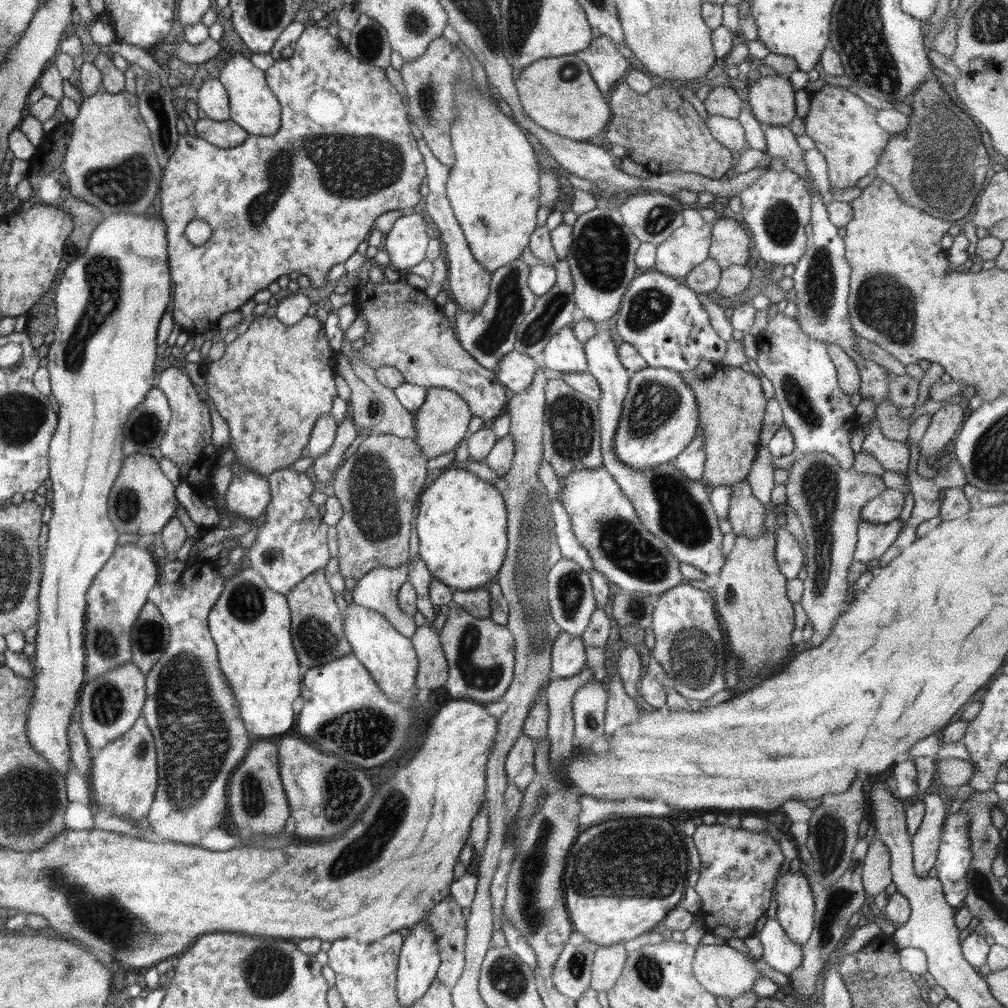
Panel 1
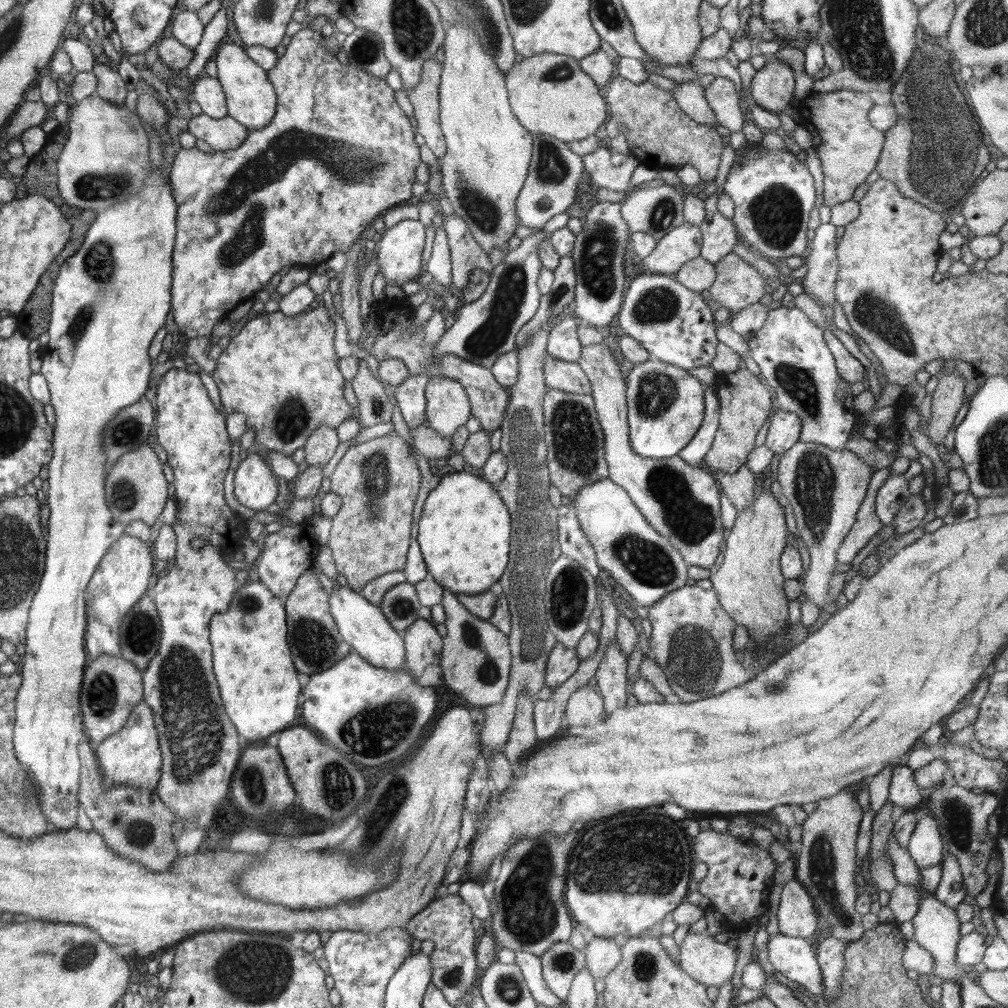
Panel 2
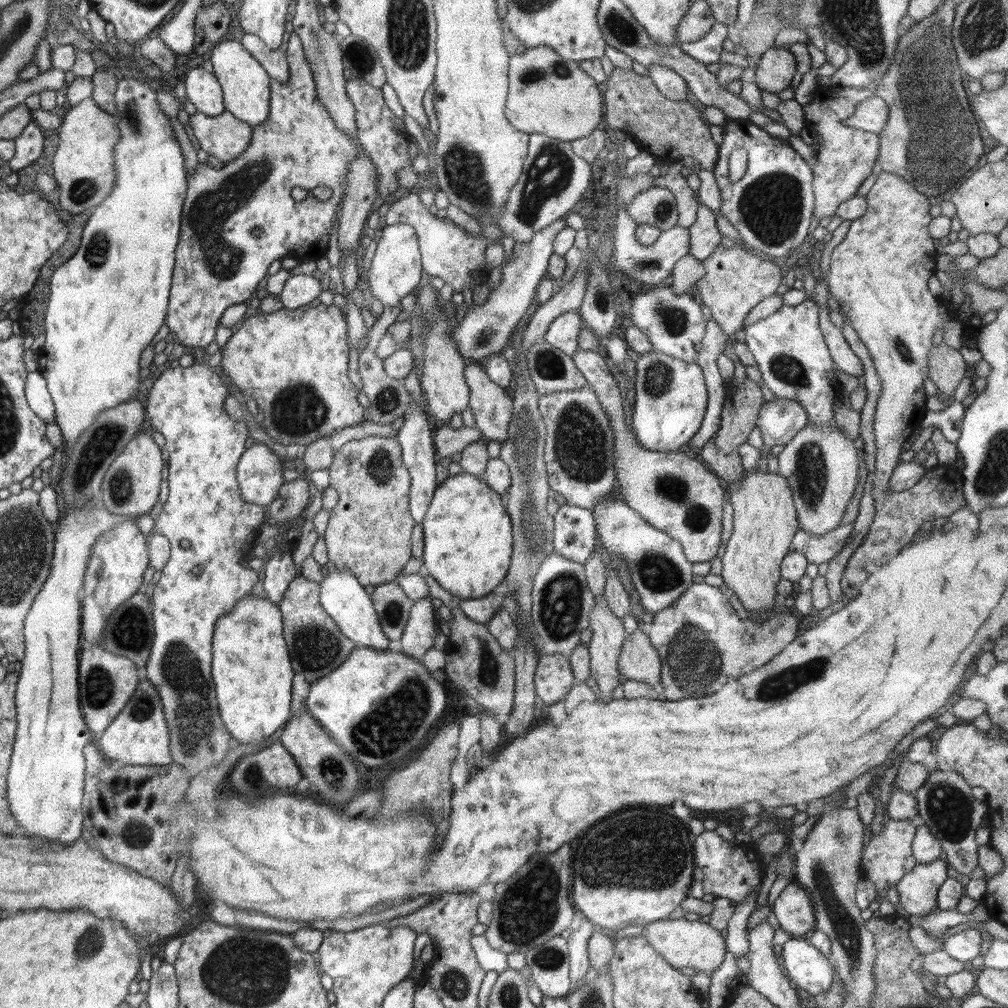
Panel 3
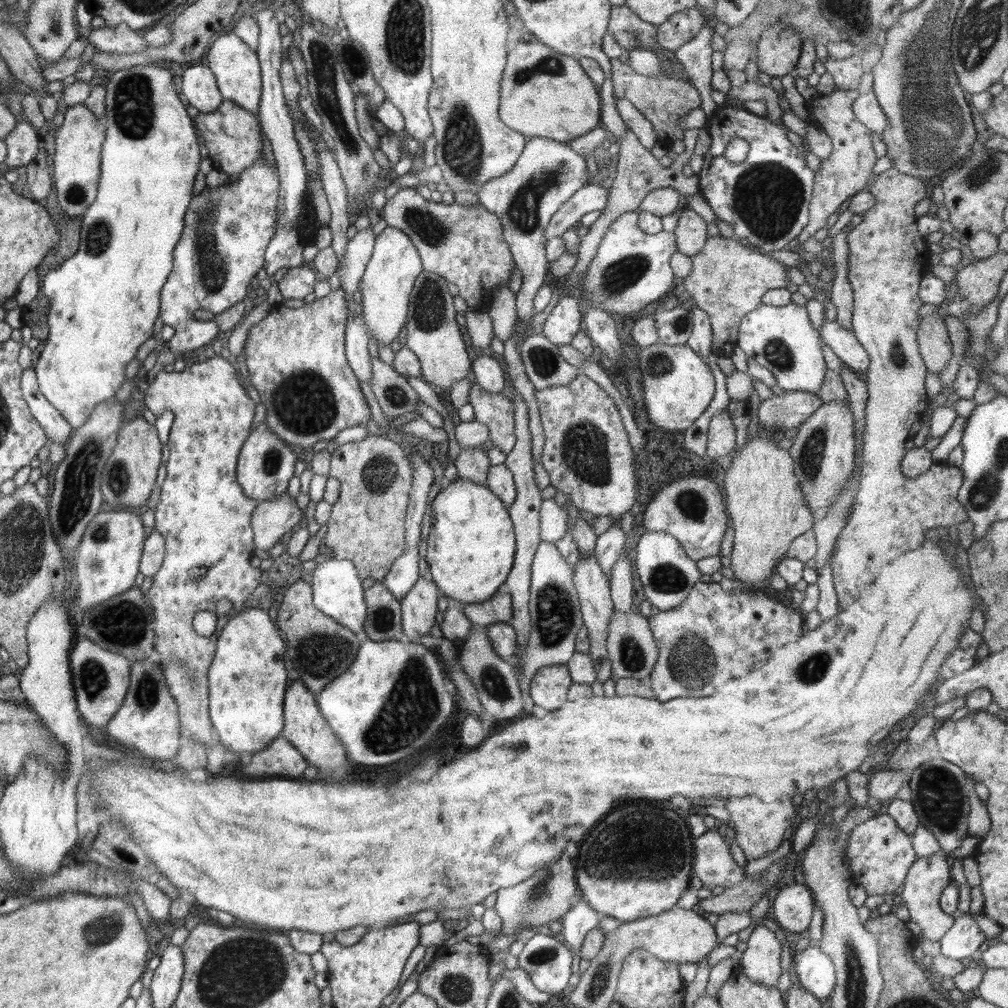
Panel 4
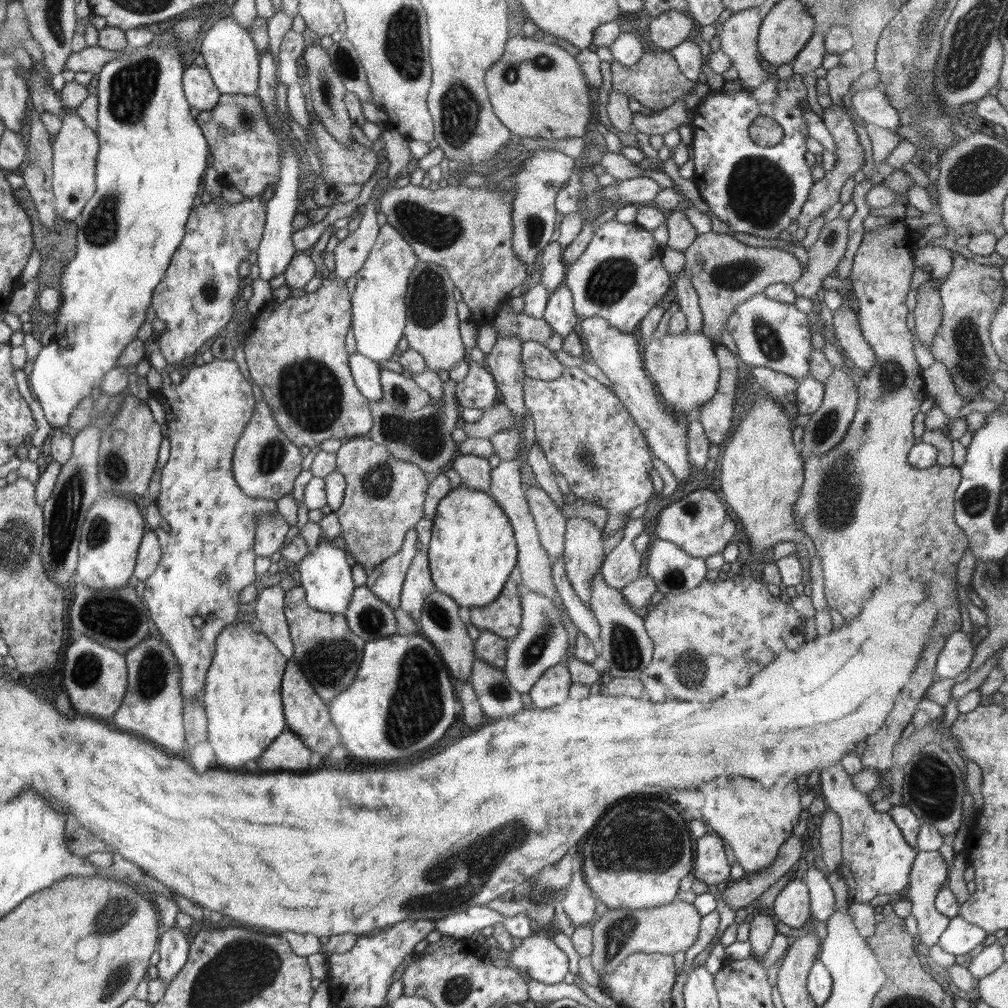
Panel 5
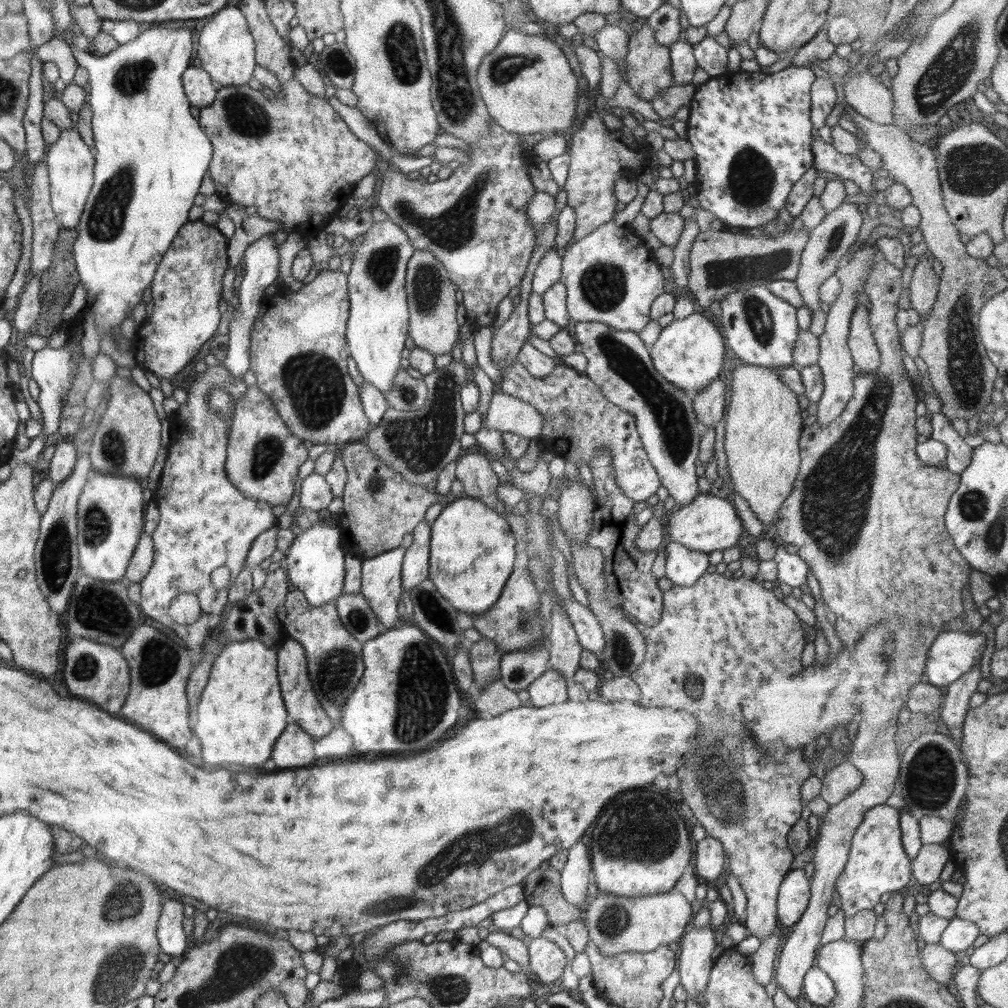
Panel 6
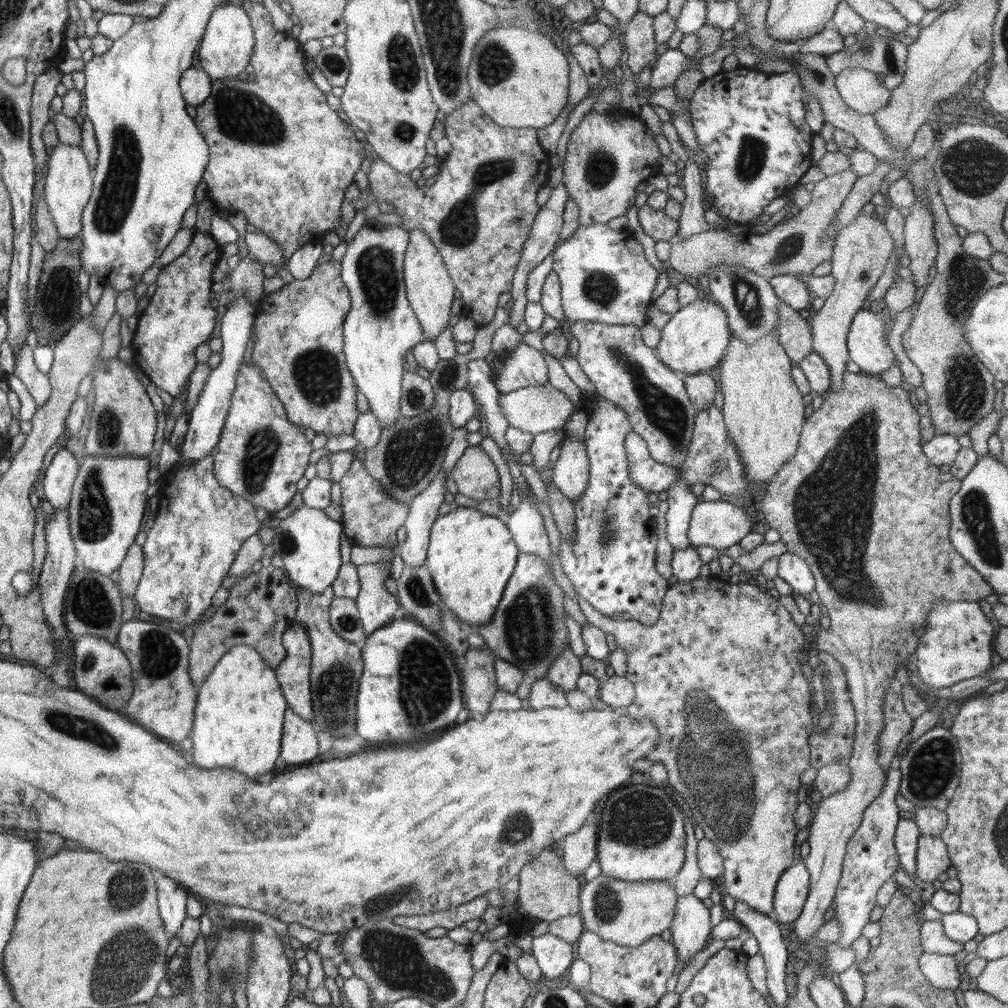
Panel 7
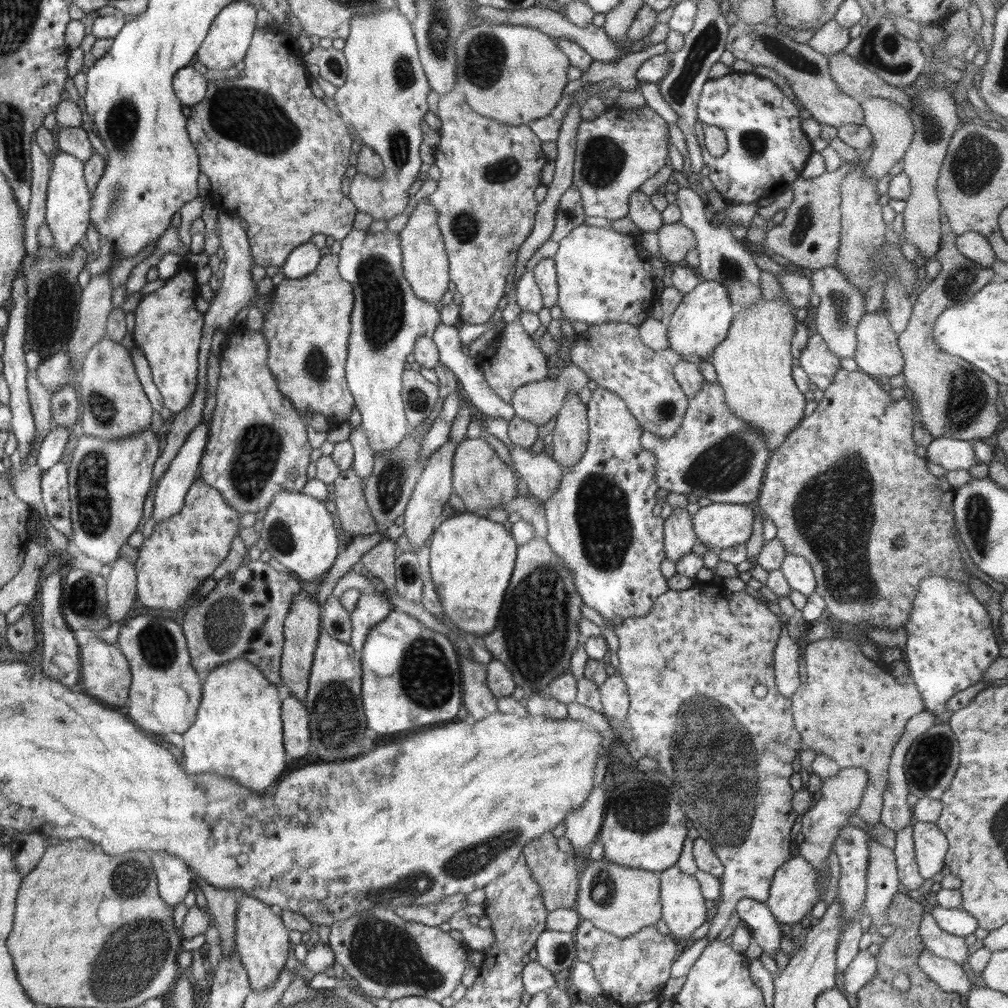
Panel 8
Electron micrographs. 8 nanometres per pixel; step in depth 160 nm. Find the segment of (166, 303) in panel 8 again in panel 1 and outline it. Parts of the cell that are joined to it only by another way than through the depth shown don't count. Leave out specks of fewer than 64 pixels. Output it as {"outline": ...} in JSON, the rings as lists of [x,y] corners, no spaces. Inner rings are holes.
{"outline":[[[308,23],[296,41],[292,56],[277,60],[265,73],[265,82],[281,104],[281,125],[274,136],[248,135],[240,146],[224,149],[210,145],[204,139],[191,136],[189,133],[179,135],[176,151],[163,169],[157,206],[158,214],[162,216],[166,225],[167,253],[171,280],[174,282],[173,319],[176,324],[180,324],[183,332],[197,338],[206,331],[216,331],[222,314],[239,310],[256,293],[267,289],[284,274],[298,272],[310,278],[314,289],[324,288],[327,284],[326,274],[330,272],[330,268],[334,264],[346,262],[356,252],[358,244],[366,240],[366,236],[374,230],[376,219],[392,210],[411,211],[422,198],[420,189],[422,179],[426,177],[426,166],[408,123],[409,109],[404,105],[404,98],[388,81],[383,68],[356,60],[346,50],[346,46],[338,38],[331,36],[327,29],[318,27],[315,23]],[[195,219],[208,221],[212,230],[210,240],[200,246],[190,244],[184,236],[188,222]]]}

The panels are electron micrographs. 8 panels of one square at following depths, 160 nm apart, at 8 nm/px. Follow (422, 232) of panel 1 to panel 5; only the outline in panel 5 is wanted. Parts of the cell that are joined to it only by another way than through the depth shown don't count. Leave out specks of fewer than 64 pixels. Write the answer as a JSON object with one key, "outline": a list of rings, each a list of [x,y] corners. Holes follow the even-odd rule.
{"outline":[[[384,224],[379,229],[368,258],[355,274],[358,280],[351,298],[351,309],[357,352],[376,364],[390,359],[396,352],[398,341],[403,337],[407,319],[405,295],[409,274],[414,270],[417,261],[412,246],[403,239],[398,230]]]}

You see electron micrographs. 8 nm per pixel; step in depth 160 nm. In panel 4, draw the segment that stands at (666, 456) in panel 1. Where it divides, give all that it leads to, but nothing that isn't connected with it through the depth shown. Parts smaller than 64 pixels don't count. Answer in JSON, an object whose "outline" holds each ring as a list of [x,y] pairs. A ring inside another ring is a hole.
{"outline":[[[658,342],[643,348],[639,355],[645,411],[650,422],[663,431],[681,431],[683,434],[704,414],[715,395],[711,368],[687,344],[670,346]]]}

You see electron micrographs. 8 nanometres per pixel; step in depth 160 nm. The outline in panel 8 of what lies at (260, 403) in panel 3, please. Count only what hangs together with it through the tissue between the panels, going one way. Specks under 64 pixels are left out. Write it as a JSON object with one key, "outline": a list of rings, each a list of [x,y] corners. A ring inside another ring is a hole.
{"outline":[[[324,255],[318,266],[300,279],[288,279],[275,286],[272,292],[273,305],[269,313],[264,315],[263,328],[268,345],[267,365],[276,379],[279,391],[299,410],[303,416],[320,412],[326,416],[331,425],[346,423],[355,407],[351,390],[347,385],[345,364],[350,338],[350,315],[353,309],[354,292],[352,285],[344,281],[339,275],[339,255]]]}

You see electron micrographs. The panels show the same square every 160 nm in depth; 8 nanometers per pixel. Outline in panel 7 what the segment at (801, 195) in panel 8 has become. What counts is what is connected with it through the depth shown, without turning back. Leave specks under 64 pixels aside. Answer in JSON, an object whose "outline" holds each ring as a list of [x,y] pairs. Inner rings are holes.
{"outline":[[[854,170],[842,171],[824,178],[816,184],[810,193],[810,204],[800,208],[798,216],[791,216],[778,223],[764,235],[740,231],[705,231],[686,238],[676,234],[669,240],[671,255],[667,266],[672,267],[673,272],[684,274],[688,278],[698,278],[702,274],[709,276],[712,267],[721,262],[741,264],[768,281],[778,274],[799,277],[811,275],[818,264],[832,258],[834,238],[838,233],[834,231],[834,222],[857,179]]]}

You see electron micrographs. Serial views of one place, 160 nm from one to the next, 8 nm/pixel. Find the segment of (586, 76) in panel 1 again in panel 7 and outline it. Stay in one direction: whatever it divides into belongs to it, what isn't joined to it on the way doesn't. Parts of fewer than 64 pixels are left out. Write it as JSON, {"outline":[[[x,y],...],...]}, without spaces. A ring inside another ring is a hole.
{"outline":[[[535,26],[490,30],[476,46],[468,69],[471,98],[498,125],[544,128],[552,124],[569,99],[567,56]]]}

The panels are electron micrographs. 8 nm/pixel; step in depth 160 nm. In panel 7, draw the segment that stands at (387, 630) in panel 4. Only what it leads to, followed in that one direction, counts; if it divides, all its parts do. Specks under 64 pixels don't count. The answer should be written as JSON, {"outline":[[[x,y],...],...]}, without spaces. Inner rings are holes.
{"outline":[[[334,597],[330,605],[330,626],[332,630],[360,649],[364,648],[367,636],[361,626],[359,610],[355,600]]]}

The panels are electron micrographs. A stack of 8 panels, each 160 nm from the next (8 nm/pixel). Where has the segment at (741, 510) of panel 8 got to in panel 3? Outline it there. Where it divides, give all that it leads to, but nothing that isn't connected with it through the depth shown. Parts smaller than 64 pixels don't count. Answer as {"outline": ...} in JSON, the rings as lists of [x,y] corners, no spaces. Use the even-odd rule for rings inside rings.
{"outline":[[[578,348],[572,356],[578,370],[598,397],[616,433],[613,446],[615,490],[624,497],[650,526],[668,533],[680,542],[691,562],[711,561],[722,543],[724,491],[720,479],[701,460],[678,451],[649,451],[636,443],[624,421],[620,389],[606,366],[605,357],[597,351]]]}

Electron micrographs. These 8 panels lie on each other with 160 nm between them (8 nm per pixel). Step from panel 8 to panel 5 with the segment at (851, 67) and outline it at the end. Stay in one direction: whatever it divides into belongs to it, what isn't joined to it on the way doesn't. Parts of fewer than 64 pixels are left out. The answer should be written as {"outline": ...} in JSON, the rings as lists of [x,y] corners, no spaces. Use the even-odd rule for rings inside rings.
{"outline":[[[873,86],[872,88],[864,87],[853,95],[851,101],[856,114],[858,114],[859,118],[865,120],[865,122],[870,122],[890,131],[900,126],[898,111],[890,104],[890,100],[888,100],[888,97],[884,94],[884,90],[880,86]]]}

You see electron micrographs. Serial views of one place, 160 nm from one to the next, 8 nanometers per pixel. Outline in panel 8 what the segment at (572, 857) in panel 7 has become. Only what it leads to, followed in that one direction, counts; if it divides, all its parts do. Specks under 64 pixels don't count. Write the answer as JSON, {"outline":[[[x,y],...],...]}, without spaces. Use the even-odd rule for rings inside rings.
{"outline":[[[596,784],[584,806],[575,808],[565,818],[564,836],[572,843],[573,854],[587,852],[598,839],[604,816],[604,802],[606,794],[602,790],[602,784]]]}

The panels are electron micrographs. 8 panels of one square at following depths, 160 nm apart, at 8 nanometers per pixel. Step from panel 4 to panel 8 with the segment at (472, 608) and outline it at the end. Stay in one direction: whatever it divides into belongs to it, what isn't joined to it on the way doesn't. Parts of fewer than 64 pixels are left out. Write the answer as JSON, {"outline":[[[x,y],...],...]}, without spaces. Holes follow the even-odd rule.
{"outline":[[[533,538],[530,542],[518,546],[515,567],[510,579],[510,586],[504,594],[504,602],[500,608],[497,627],[492,633],[484,635],[480,640],[490,652],[493,659],[502,662],[516,685],[524,689],[525,693],[550,695],[550,682],[560,676],[564,670],[570,668],[572,654],[584,641],[580,635],[578,621],[582,617],[580,610],[584,606],[576,590],[576,583],[567,566],[556,556],[544,538]]]}

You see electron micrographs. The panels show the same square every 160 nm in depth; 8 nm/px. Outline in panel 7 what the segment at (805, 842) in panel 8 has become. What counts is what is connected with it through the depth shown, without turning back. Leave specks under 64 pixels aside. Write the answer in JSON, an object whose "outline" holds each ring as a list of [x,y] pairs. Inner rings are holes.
{"outline":[[[862,372],[859,375],[847,374],[843,377],[843,388],[837,390],[837,392],[830,391],[830,393],[826,393],[826,397],[824,397],[820,408],[805,419],[803,427],[801,428],[797,451],[791,460],[784,464],[779,472],[775,474],[775,477],[767,484],[767,488],[764,489],[764,493],[759,496],[762,502],[762,512],[764,512],[766,522],[770,524],[770,528],[779,532],[781,536],[780,539],[785,542],[787,552],[797,554],[800,558],[803,558],[812,571],[813,577],[815,578],[815,601],[826,606],[828,616],[831,620],[828,634],[824,634],[822,640],[818,638],[818,646],[816,646],[816,649],[832,655],[832,657],[842,665],[847,684],[849,685],[850,697],[856,717],[853,751],[851,760],[847,765],[848,770],[850,770],[849,785],[846,786],[844,790],[831,794],[815,805],[813,818],[809,825],[809,838],[805,844],[806,848],[802,861],[810,875],[809,893],[800,917],[793,923],[794,934],[796,934],[802,942],[812,938],[814,933],[817,932],[825,922],[824,915],[833,903],[837,884],[841,879],[847,842],[860,826],[866,808],[880,796],[884,788],[887,776],[884,776],[884,770],[882,770],[880,764],[878,764],[880,751],[877,745],[877,742],[879,742],[877,736],[879,736],[884,728],[882,699],[884,699],[884,693],[886,693],[888,689],[891,689],[890,683],[892,677],[895,676],[896,667],[900,665],[912,667],[908,663],[908,659],[914,656],[916,647],[918,647],[918,643],[920,643],[920,637],[918,637],[916,633],[918,629],[923,628],[925,622],[927,622],[928,615],[931,613],[931,608],[933,608],[935,600],[943,598],[943,600],[975,602],[985,599],[994,592],[988,582],[982,578],[982,575],[975,568],[972,568],[972,566],[966,562],[966,559],[952,546],[951,540],[949,539],[951,525],[949,500],[958,492],[961,487],[961,480],[952,476],[950,473],[942,473],[939,467],[933,465],[924,454],[923,446],[920,443],[922,440],[919,427],[921,415],[914,409],[908,396],[909,392],[902,389],[901,386],[889,386],[880,377],[868,376],[868,374],[863,374]]]}

